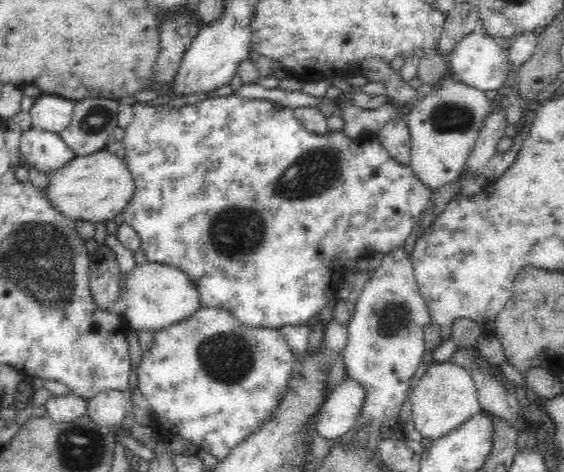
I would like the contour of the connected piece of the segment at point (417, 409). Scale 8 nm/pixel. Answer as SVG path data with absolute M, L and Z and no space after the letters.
M452 361L430 364L411 390L412 417L416 430L424 438L436 440L444 437L450 431L456 431L470 416L482 413L474 380L468 370L454 364Z

